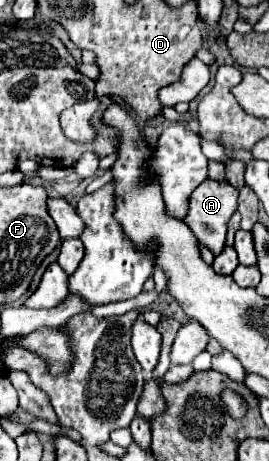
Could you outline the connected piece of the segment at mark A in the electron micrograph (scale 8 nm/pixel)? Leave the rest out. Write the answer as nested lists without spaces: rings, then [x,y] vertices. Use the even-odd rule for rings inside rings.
[[[205,180],[189,200],[189,214],[185,218],[185,224],[191,228],[195,238],[205,244],[215,256],[221,254],[225,248],[225,234],[227,234],[227,222],[237,210],[237,196],[239,190],[233,188],[229,182],[217,182],[217,180]]]

